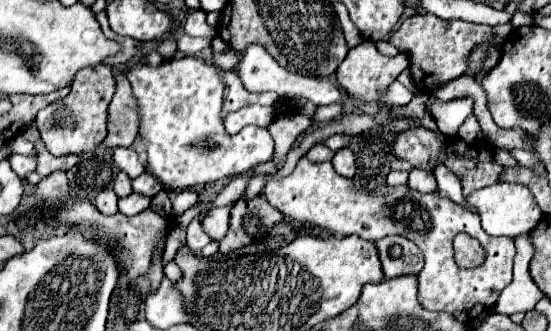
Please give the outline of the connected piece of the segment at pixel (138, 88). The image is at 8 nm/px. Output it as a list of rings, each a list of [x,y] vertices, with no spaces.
[[[184,57],[180,61],[168,59],[160,67],[132,67],[128,71],[128,81],[132,83],[134,97],[140,105],[140,139],[148,143],[148,173],[152,173],[166,189],[188,189],[194,185],[206,185],[220,181],[224,177],[234,177],[254,169],[258,163],[270,161],[274,157],[274,141],[266,127],[248,125],[236,135],[228,135],[220,121],[224,81],[214,65],[202,63],[196,57]]]

